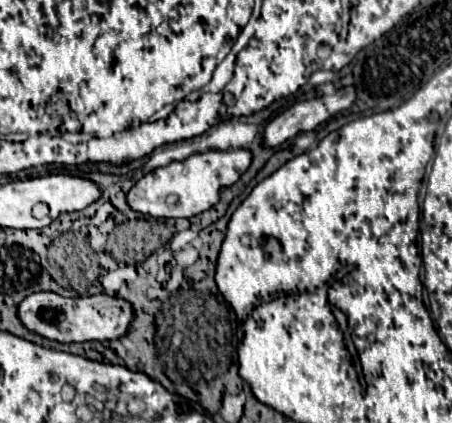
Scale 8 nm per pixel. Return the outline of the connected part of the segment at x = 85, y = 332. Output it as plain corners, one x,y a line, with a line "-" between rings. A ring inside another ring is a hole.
42,291
42,293
32,293
22,303
18,303
18,319
32,333
38,333
46,339
60,341
60,343
110,341
122,337
128,331
132,319
132,307
130,303
110,295
68,299
50,291

